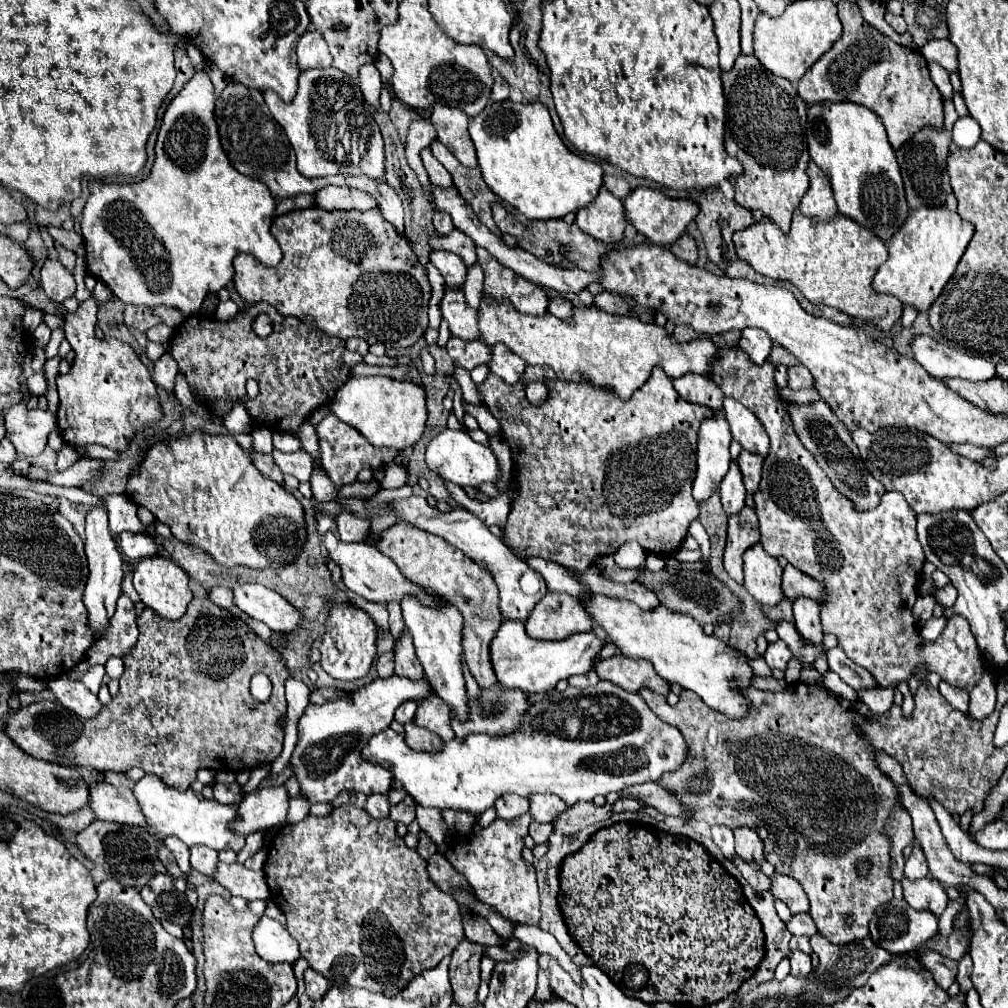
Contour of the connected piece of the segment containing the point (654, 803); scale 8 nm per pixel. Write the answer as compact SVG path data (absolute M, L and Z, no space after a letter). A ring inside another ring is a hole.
M641 783L635 787L627 787L619 793L619 799L627 799L627 797L635 797L635 799L643 801L647 807L651 807L663 815L673 815L673 817L687 815L683 811L681 803L671 793L667 793L663 787L659 787L657 783Z

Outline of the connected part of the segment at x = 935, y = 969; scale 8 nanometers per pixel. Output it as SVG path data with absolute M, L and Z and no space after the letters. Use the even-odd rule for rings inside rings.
M923 949L921 953L915 953L915 957L923 969L933 973L933 979L941 989L947 991L953 985L957 977L957 961L943 957L941 953L935 953L933 949Z

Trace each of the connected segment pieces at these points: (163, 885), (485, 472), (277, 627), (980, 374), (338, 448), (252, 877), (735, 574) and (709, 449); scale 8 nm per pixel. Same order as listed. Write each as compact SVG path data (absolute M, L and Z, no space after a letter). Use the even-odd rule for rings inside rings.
M157 873L151 879L151 885L141 891L141 897L153 909L153 915L157 919L169 919L179 927L191 925L193 907L189 905L185 895L175 889L171 877Z
M443 429L441 433L437 433L429 447L427 447L427 465L429 469L445 479L451 481L459 487L479 487L481 483L495 483L499 477L499 469L497 469L497 459L493 455L491 449L475 443L469 433L465 431L451 431L451 429Z
M259 583L233 587L233 603L249 617L263 621L271 631L291 631L299 627L299 611L279 597L279 593Z
M917 335L913 339L913 357L937 379L965 379L973 383L983 383L995 377L995 365L986 357L969 357L961 350L943 345L927 335Z
M335 415L325 417L325 421L317 425L317 435L321 443L321 463L337 487L345 483L353 483L361 469L379 469L389 465L397 457L393 449L375 449L361 433L355 433L355 429L339 421L339 417Z
M219 863L219 869L215 873L215 881L219 881L223 887L227 887L231 891L231 895L243 897L245 901L269 897L265 873L263 871L249 871L241 863L233 863L233 865Z
M745 507L739 515L729 517L723 567L729 573L729 577L739 585L743 585L743 553L757 543L759 543L759 523L751 507Z
M715 413L713 419L701 423L697 440L697 471L693 481L693 497L697 503L707 501L729 471L731 431L725 415Z

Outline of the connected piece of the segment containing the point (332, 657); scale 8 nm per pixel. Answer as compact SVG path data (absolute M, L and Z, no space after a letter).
M333 607L325 621L325 635L321 641L321 667L339 681L355 681L369 673L377 655L377 627L369 613L355 607Z

